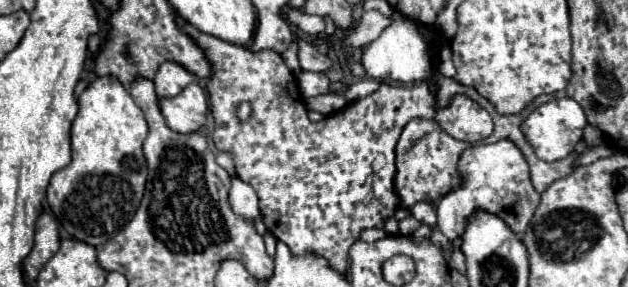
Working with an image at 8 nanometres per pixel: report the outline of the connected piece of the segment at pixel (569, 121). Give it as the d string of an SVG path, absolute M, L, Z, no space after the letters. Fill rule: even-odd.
M561 97L561 99L551 99L543 105L539 105L521 125L521 131L525 133L527 141L533 145L535 153L539 159L543 161L559 161L565 159L569 153L575 151L575 145L583 139L583 127L587 125L585 113L581 109L581 105L569 97Z

